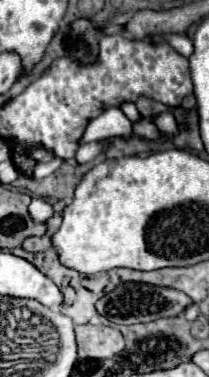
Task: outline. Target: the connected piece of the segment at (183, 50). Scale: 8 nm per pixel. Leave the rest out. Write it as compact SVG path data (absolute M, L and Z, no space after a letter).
M164 34L162 40L168 42L178 54L182 54L186 58L192 54L192 40L186 38L186 36L182 36L182 34Z

